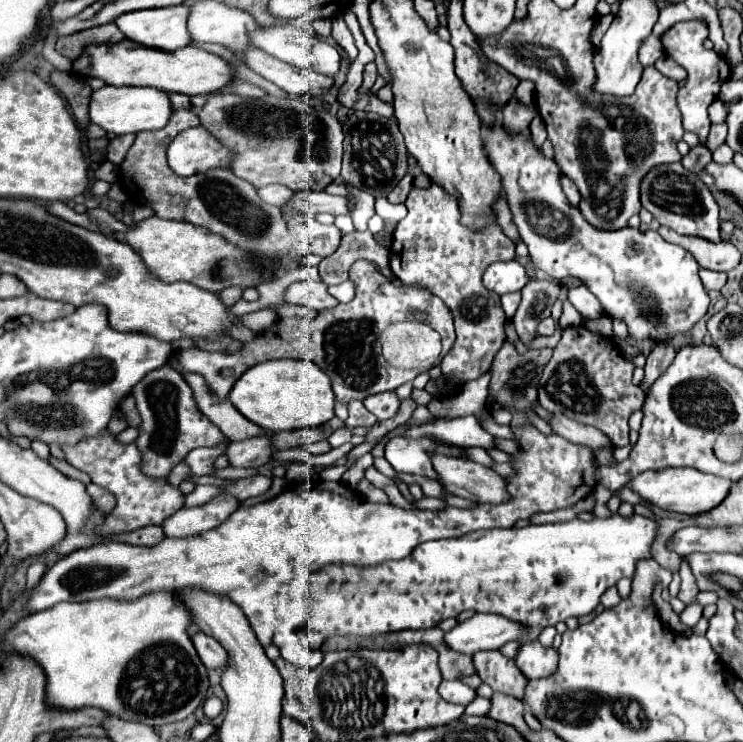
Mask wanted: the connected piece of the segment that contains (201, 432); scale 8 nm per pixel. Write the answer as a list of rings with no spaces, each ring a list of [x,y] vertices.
[[[168,365],[154,369],[134,387],[132,395],[136,397],[136,407],[142,417],[138,427],[140,435],[134,443],[142,453],[140,469],[146,473],[146,477],[166,481],[172,467],[176,467],[192,449],[218,447],[218,443],[228,443],[228,439],[222,437],[222,431],[218,431],[218,427],[200,413],[192,389],[176,369],[170,369]]]

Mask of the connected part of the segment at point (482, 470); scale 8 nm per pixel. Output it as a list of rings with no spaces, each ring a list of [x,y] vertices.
[[[434,455],[434,469],[446,491],[472,499],[476,503],[502,503],[510,501],[506,481],[494,469],[478,465],[468,459],[452,459]]]

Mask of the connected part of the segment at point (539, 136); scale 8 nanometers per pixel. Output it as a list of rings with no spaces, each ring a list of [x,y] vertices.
[[[536,115],[530,123],[530,131],[532,131],[532,141],[536,145],[536,149],[542,147],[542,143],[546,141],[546,129],[544,129],[544,121],[540,115]]]

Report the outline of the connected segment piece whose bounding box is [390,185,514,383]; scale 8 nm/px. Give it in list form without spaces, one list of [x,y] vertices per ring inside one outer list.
[[[430,185],[428,189],[412,189],[406,199],[406,207],[408,207],[408,215],[398,223],[394,231],[394,239],[390,247],[390,267],[394,275],[404,283],[424,281],[424,285],[430,287],[430,291],[438,295],[452,311],[456,341],[450,353],[444,355],[440,367],[444,375],[468,383],[490,369],[494,355],[506,341],[506,333],[504,333],[506,315],[502,313],[502,305],[498,305],[500,297],[496,293],[490,293],[490,289],[482,285],[482,273],[496,261],[514,259],[514,241],[504,235],[494,215],[488,217],[488,225],[482,229],[470,229],[468,225],[462,225],[460,223],[462,211],[458,209],[458,203],[440,185]]]

